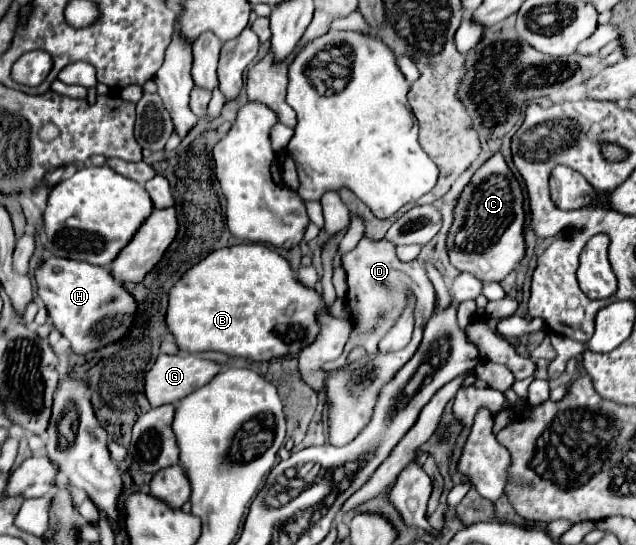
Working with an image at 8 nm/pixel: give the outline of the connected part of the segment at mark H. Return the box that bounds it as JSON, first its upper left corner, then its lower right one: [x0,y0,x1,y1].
[35,258,137,354]

